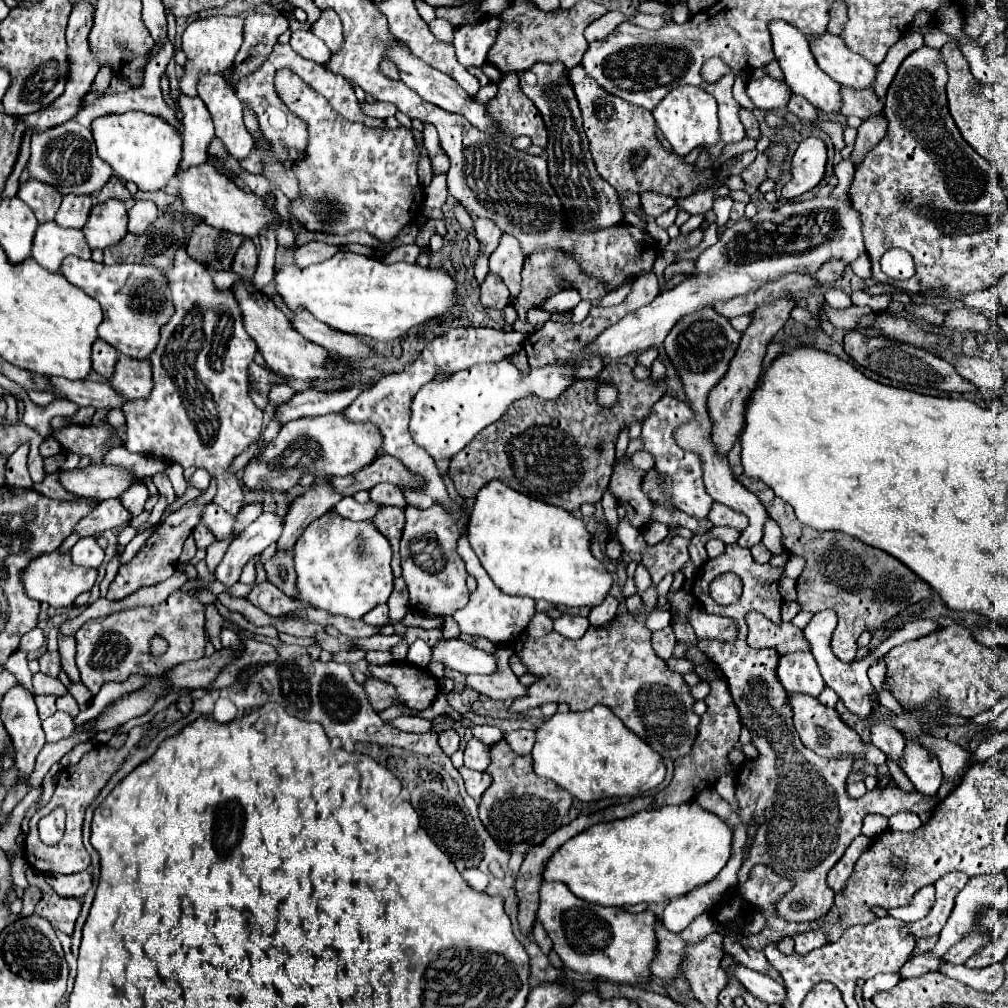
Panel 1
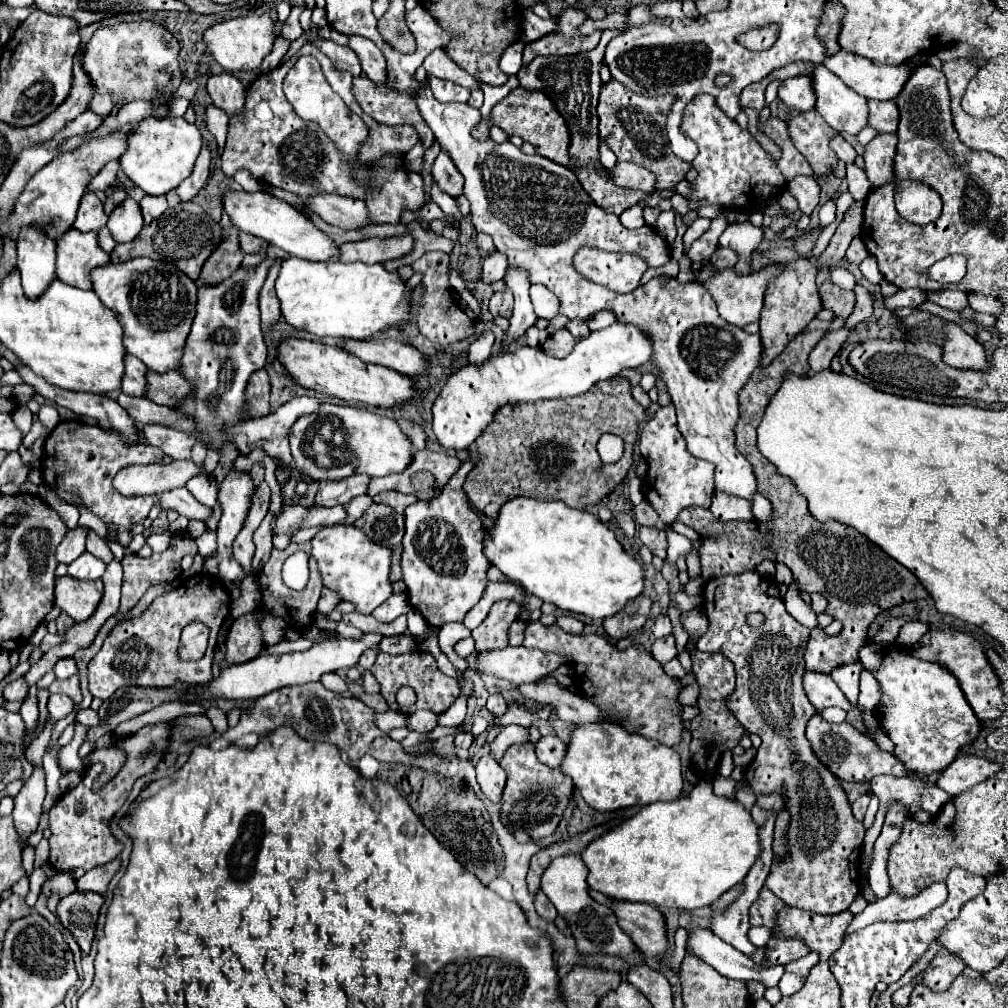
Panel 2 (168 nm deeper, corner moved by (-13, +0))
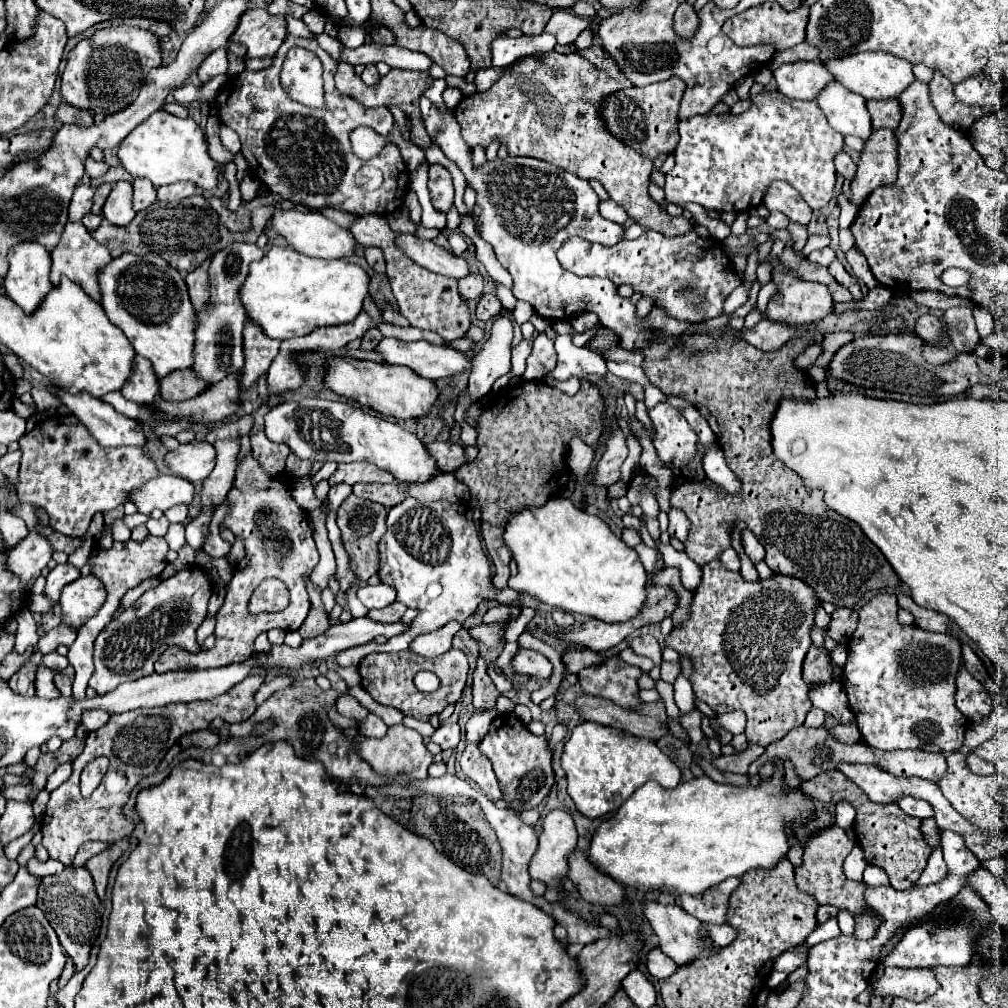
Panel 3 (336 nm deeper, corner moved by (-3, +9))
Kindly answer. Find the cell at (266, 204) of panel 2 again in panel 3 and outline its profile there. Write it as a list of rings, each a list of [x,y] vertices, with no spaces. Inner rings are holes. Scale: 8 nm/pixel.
[[[274,207],[274,215],[270,217],[272,229],[282,235],[288,245],[308,257],[322,257],[322,259],[342,259],[354,253],[354,237],[348,229],[338,227],[334,221],[326,219],[322,213],[314,211],[296,211],[296,209],[282,209]]]

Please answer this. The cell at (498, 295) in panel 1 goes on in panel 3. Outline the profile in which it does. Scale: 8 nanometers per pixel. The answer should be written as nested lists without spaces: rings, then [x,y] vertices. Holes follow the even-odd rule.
[[[484,293],[482,299],[478,301],[476,307],[476,317],[480,321],[490,321],[494,315],[498,315],[502,311],[502,303],[498,301],[498,297],[494,293]]]

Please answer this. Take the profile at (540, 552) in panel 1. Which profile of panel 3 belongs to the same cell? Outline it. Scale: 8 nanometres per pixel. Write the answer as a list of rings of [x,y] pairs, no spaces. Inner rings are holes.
[[[558,497],[550,499],[542,507],[524,507],[522,511],[510,513],[502,539],[512,553],[512,559],[518,563],[518,575],[510,577],[508,585],[516,591],[534,595],[546,605],[568,613],[588,615],[606,623],[618,623],[636,617],[646,601],[644,587],[648,583],[648,573],[636,551],[618,539],[600,517],[584,513],[570,499]]]

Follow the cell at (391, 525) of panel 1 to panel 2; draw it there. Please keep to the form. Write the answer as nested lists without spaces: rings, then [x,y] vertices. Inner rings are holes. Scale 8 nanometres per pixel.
[[[372,504],[364,512],[364,516],[354,522],[354,526],[362,528],[362,532],[372,542],[388,546],[392,552],[396,552],[396,556],[392,556],[390,582],[400,580],[402,578],[400,554],[402,554],[402,536],[404,536],[404,516],[384,504]]]

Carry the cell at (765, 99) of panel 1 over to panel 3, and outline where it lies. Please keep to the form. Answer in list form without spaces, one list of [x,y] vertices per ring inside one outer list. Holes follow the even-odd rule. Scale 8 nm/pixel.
[[[796,61],[774,71],[778,91],[790,99],[812,101],[834,77],[818,61]]]

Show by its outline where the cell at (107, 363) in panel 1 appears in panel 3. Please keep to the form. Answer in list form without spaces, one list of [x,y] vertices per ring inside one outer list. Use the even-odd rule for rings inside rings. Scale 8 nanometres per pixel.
[[[140,355],[134,357],[134,371],[120,393],[136,403],[156,403],[160,399],[158,377],[154,375],[150,361],[142,359]]]

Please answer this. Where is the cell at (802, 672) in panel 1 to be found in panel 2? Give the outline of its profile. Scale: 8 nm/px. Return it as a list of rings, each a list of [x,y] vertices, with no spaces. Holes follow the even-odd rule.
[[[806,672],[804,674],[804,690],[808,700],[816,706],[818,712],[830,706],[838,706],[842,710],[852,710],[852,704],[846,700],[846,696],[840,692],[836,682],[830,676],[818,674],[818,672]]]

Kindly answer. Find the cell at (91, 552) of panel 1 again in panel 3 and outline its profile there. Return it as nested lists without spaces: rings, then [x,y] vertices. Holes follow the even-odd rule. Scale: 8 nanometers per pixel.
[[[62,563],[62,565],[56,565],[54,569],[50,569],[50,573],[46,575],[46,595],[52,599],[54,605],[58,603],[62,587],[76,581],[78,577],[80,577],[80,569],[70,563]]]

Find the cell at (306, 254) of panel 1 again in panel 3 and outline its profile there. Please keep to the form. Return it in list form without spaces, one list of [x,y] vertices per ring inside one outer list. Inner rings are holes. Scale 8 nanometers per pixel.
[[[396,233],[396,243],[410,259],[414,259],[416,263],[420,263],[422,267],[426,267],[434,273],[450,275],[456,279],[470,273],[468,265],[462,257],[456,257],[450,251],[446,251],[444,247],[438,247],[432,241],[420,239],[414,233]]]

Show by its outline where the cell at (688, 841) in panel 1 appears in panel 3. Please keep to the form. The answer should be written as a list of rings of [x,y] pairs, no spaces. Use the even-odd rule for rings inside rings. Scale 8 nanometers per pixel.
[[[778,769],[772,781],[760,781],[760,787],[734,787],[714,783],[710,777],[694,777],[674,789],[664,789],[654,781],[638,787],[632,797],[618,809],[612,819],[604,819],[596,829],[588,861],[604,875],[638,891],[668,891],[672,895],[698,895],[728,877],[740,877],[756,867],[774,867],[788,853],[788,837],[784,825],[802,823],[810,819],[814,805],[800,793],[782,793],[784,781]]]

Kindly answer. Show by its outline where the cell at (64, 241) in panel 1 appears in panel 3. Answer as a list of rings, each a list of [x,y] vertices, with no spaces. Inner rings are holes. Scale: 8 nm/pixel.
[[[66,223],[60,243],[58,247],[54,247],[52,251],[52,273],[50,273],[50,281],[52,285],[60,283],[60,277],[66,275],[70,281],[78,283],[94,301],[100,301],[100,291],[98,291],[98,281],[96,281],[96,273],[98,269],[102,269],[108,261],[110,261],[110,251],[106,247],[102,247],[98,241],[92,239],[90,231],[82,225],[82,223]]]

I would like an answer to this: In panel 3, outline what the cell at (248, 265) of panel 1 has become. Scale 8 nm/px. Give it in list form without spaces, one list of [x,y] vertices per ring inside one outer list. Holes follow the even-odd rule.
[[[210,197],[208,199],[210,207],[214,207],[214,211],[220,215],[222,219],[222,225],[226,229],[230,229],[232,233],[244,233],[244,231],[250,231],[252,227],[252,221],[250,221],[250,205],[240,205],[236,211],[230,211],[228,207],[222,205],[220,197]]]

